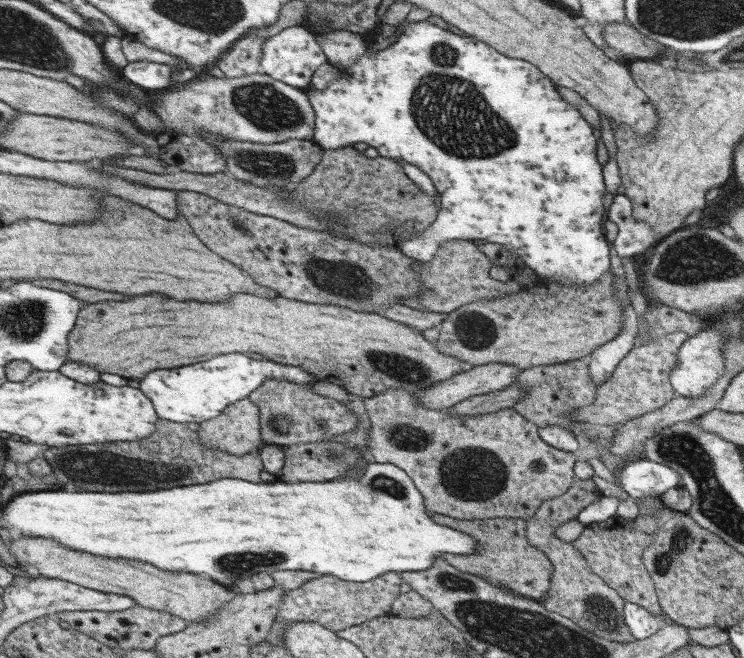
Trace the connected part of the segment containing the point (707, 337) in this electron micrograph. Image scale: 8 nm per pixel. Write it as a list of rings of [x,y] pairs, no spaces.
[[[701,330],[695,336],[689,336],[677,354],[677,362],[669,372],[669,382],[677,396],[691,398],[691,396],[703,396],[707,388],[711,388],[721,376],[723,376],[723,342],[725,334],[721,330]]]

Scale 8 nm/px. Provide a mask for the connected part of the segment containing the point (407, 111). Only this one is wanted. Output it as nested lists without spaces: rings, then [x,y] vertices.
[[[427,20],[401,24],[399,30],[395,42],[381,52],[369,52],[365,46],[365,54],[355,64],[337,68],[337,72],[343,72],[343,80],[331,80],[323,90],[303,90],[315,110],[315,134],[311,138],[315,144],[321,148],[343,148],[363,142],[375,148],[379,158],[415,166],[433,180],[431,184],[443,204],[439,220],[423,232],[399,238],[399,252],[407,258],[429,262],[443,242],[479,240],[501,244],[509,254],[517,254],[539,278],[561,284],[597,282],[611,260],[601,234],[603,180],[601,166],[595,160],[595,138],[589,122],[575,106],[559,98],[549,78],[529,62],[507,58],[475,38],[451,34]]]

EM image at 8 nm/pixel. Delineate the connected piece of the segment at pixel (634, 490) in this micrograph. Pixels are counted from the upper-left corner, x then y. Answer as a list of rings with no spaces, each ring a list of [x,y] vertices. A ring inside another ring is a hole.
[[[639,460],[639,462],[631,462],[627,464],[619,476],[617,476],[617,484],[621,486],[621,490],[629,496],[645,496],[645,494],[663,494],[669,488],[679,486],[681,476],[669,468],[669,466],[661,466],[649,460]]]

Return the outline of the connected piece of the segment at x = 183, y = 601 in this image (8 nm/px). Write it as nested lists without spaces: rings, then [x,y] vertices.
[[[15,534],[15,538],[11,538],[11,542],[3,542],[3,546],[17,564],[31,564],[33,568],[39,570],[43,578],[65,580],[65,582],[79,584],[83,588],[101,590],[109,594],[111,592],[127,594],[135,598],[139,606],[171,612],[189,622],[211,616],[213,612],[217,612],[219,606],[227,604],[233,596],[233,592],[227,586],[219,586],[205,576],[195,576],[187,572],[167,572],[153,564],[143,564],[139,560],[107,560],[103,556],[91,556],[87,552],[67,548],[65,544],[57,540],[27,538],[27,536]]]

